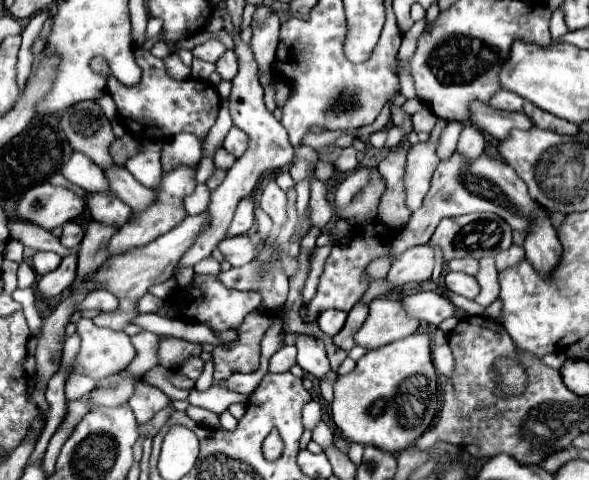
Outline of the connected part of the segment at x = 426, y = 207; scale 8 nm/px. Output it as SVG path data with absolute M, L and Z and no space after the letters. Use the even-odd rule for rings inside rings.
M454 151L448 159L440 161L438 169L434 171L432 187L430 187L428 195L424 199L424 205L416 213L412 213L408 225L392 241L388 257L386 259L376 259L374 263L370 263L368 275L372 279L386 277L386 273L388 273L388 269L392 265L392 259L398 253L406 251L408 247L428 243L430 237L432 237L432 233L434 233L434 229L438 227L438 223L444 217L454 217L454 215L464 215L464 213L476 213L476 211L480 211L480 213L482 211L492 211L498 217L502 217L504 221L508 221L508 225L514 231L520 231L524 235L526 227L530 227L530 217L532 217L532 211L536 207L538 205L528 195L526 183L514 173L514 169L508 163L504 163L502 159L490 157L486 153L482 153L476 161L470 163L458 151Z

